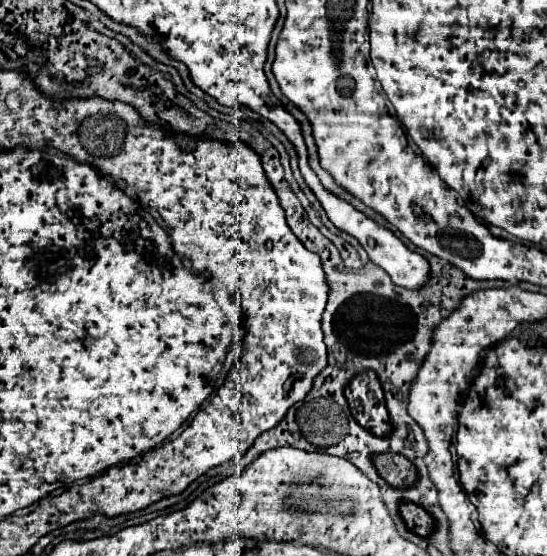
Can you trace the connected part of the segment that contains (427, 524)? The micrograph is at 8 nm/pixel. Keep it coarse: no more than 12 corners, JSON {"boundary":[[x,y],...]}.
{"boundary":[[400,500],[400,516],[406,528],[428,536],[432,516],[408,500]]}

